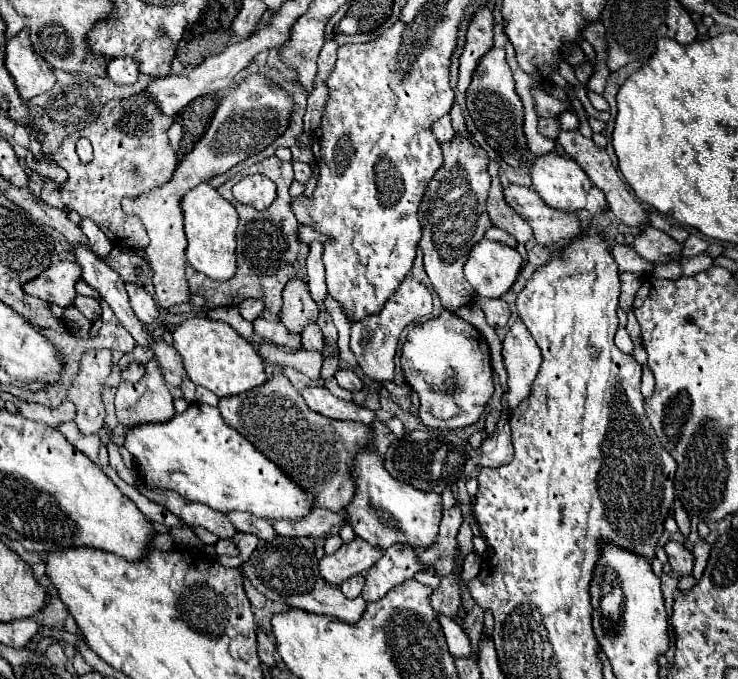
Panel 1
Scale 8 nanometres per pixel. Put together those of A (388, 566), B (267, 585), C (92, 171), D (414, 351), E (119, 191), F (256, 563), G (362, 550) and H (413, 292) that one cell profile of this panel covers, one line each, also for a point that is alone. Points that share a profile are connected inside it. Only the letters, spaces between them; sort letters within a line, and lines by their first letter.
A
B F
C E
D
G
H

